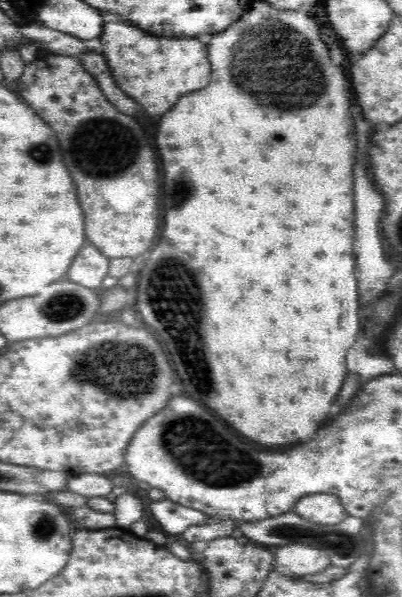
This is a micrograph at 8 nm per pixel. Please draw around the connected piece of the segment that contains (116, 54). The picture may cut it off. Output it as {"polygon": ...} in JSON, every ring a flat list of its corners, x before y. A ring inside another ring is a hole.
{"polygon":[[112,19,106,21,99,37,103,57,118,89,137,101,147,115,167,113,181,95,209,85,212,69,208,51,197,39,157,39,156,35,145,35,135,27,125,27,125,23]]}

